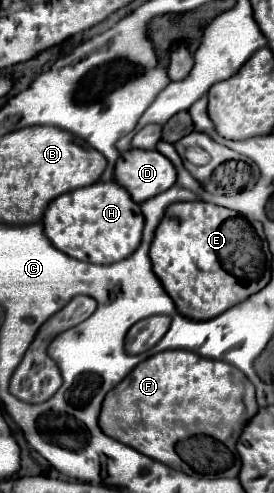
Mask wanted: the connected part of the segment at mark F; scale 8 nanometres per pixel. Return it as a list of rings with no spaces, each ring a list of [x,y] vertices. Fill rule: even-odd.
[[[178,349],[178,351],[156,353],[146,361],[138,363],[138,367],[134,367],[132,373],[128,373],[124,381],[106,395],[100,413],[100,429],[108,437],[124,445],[130,445],[138,453],[152,457],[154,461],[160,461],[186,475],[236,477],[240,471],[236,441],[246,421],[250,421],[254,413],[258,413],[254,385],[248,381],[248,377],[242,371],[224,361],[206,359],[192,351]]]

